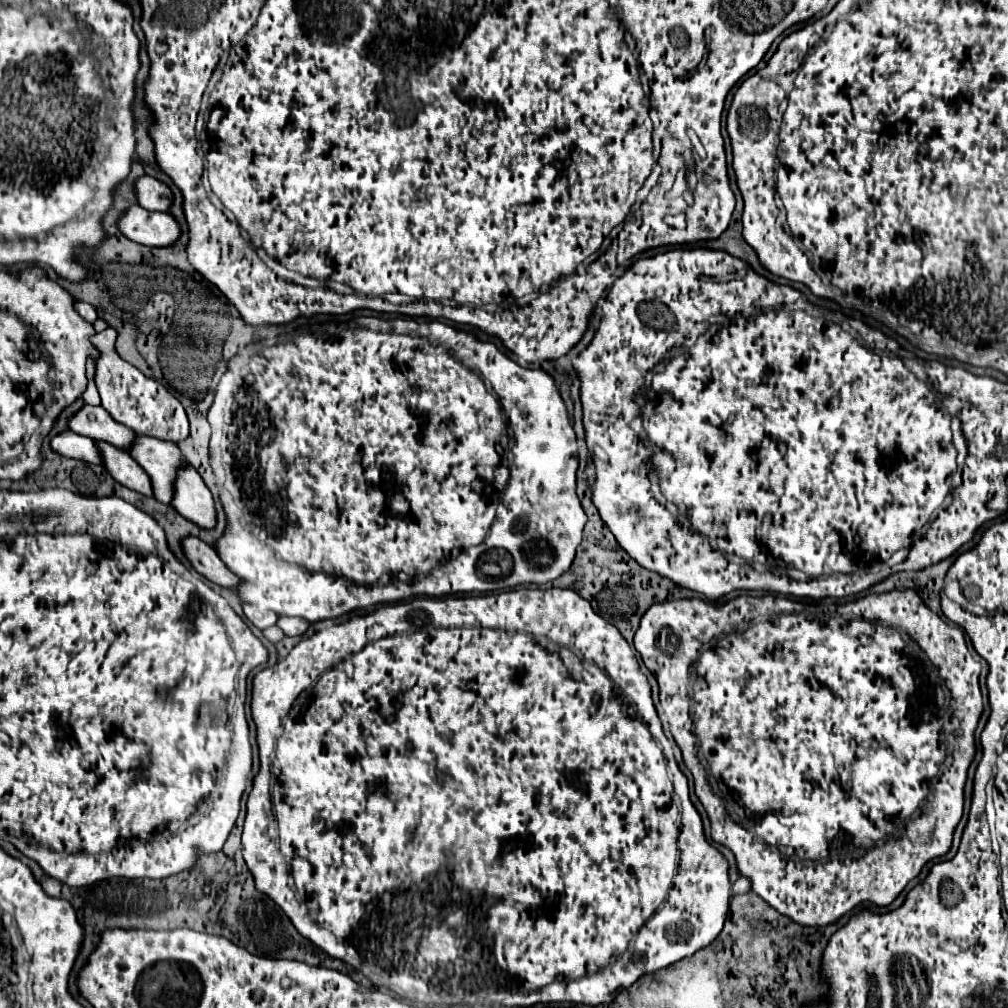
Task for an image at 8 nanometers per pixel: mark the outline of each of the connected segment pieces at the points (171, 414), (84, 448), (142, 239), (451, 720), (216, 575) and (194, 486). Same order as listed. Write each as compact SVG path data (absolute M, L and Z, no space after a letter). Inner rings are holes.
M97 319L93 327L95 331L103 331L103 329L105 331L90 337L90 341L101 355L97 361L97 373L95 373L95 362L92 359L87 361L86 374L89 382L85 395L83 395L83 401L91 406L103 405L115 421L127 425L135 433L151 435L151 437L173 441L173 443L183 441L189 435L189 421L187 421L185 409L179 403L179 399L167 387L163 387L157 379L145 377L137 367L129 365L127 361L119 357L119 353L115 351L115 339L117 339L115 329L107 327L107 323L101 319ZM99 395L101 395L101 400Z
M63 431L51 439L51 449L63 457L79 459L85 463L101 463L99 451L95 447L95 441L77 435L73 431Z
M139 205L125 211L119 229L125 237L149 247L169 247L181 237L181 225L171 213L151 213Z
M519 589L519 591L502 591L491 595L467 595L464 597L415 598L407 603L381 605L379 609L353 617L347 623L331 625L315 635L297 643L291 653L275 663L259 671L253 677L253 699L251 699L251 715L257 725L257 743L261 755L261 769L253 777L253 789L247 799L247 817L243 827L243 857L249 869L255 869L255 885L261 893L271 897L291 919L295 929L303 933L303 937L311 939L315 945L323 947L325 953L353 965L365 977L369 977L375 985L389 987L399 997L409 999L413 1003L425 1005L465 1005L465 1007L481 1007L489 1003L499 1003L503 1007L531 1007L537 1003L585 1003L585 1005L601 1005L611 1003L619 989L631 987L643 975L665 969L683 957L693 955L701 947L707 947L721 933L727 911L731 885L727 879L729 863L727 859L705 839L703 821L693 805L688 787L688 779L680 770L673 752L671 742L665 736L661 719L653 705L651 685L647 677L641 673L633 649L623 639L619 629L599 617L591 603L583 599L571 589Z
M183 537L181 547L183 547L185 557L193 565L193 569L197 573L201 573L203 577L207 577L209 581L213 581L221 587L231 587L231 589L239 583L239 579L219 559L215 549L211 545L207 545L205 541L201 541L199 537Z
M183 465L177 469L173 483L173 501L171 505L189 521L199 523L201 527L215 525L215 507L211 491L205 487L199 471L193 465Z

